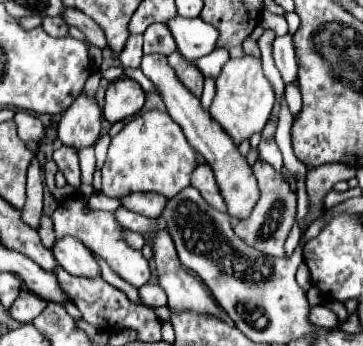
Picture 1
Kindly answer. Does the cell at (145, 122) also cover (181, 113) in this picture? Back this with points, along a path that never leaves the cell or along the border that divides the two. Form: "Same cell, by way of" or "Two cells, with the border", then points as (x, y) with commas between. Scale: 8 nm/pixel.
Two cells, with the border (167, 112), (175, 121), (175, 124), (182, 128), (188, 143), (198, 153)

